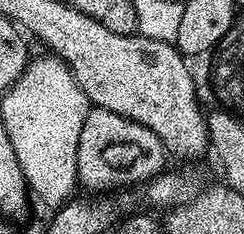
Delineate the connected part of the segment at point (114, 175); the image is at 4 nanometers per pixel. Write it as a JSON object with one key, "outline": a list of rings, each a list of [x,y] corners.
{"outline":[[[90,106],[83,133],[79,133],[79,153],[77,154],[77,181],[82,188],[86,187],[89,193],[105,193],[113,191],[116,187],[125,187],[128,183],[141,183],[153,178],[155,175],[162,174],[161,167],[167,160],[167,152],[161,146],[159,137],[147,125],[139,125],[119,113],[111,113],[111,109]]]}

